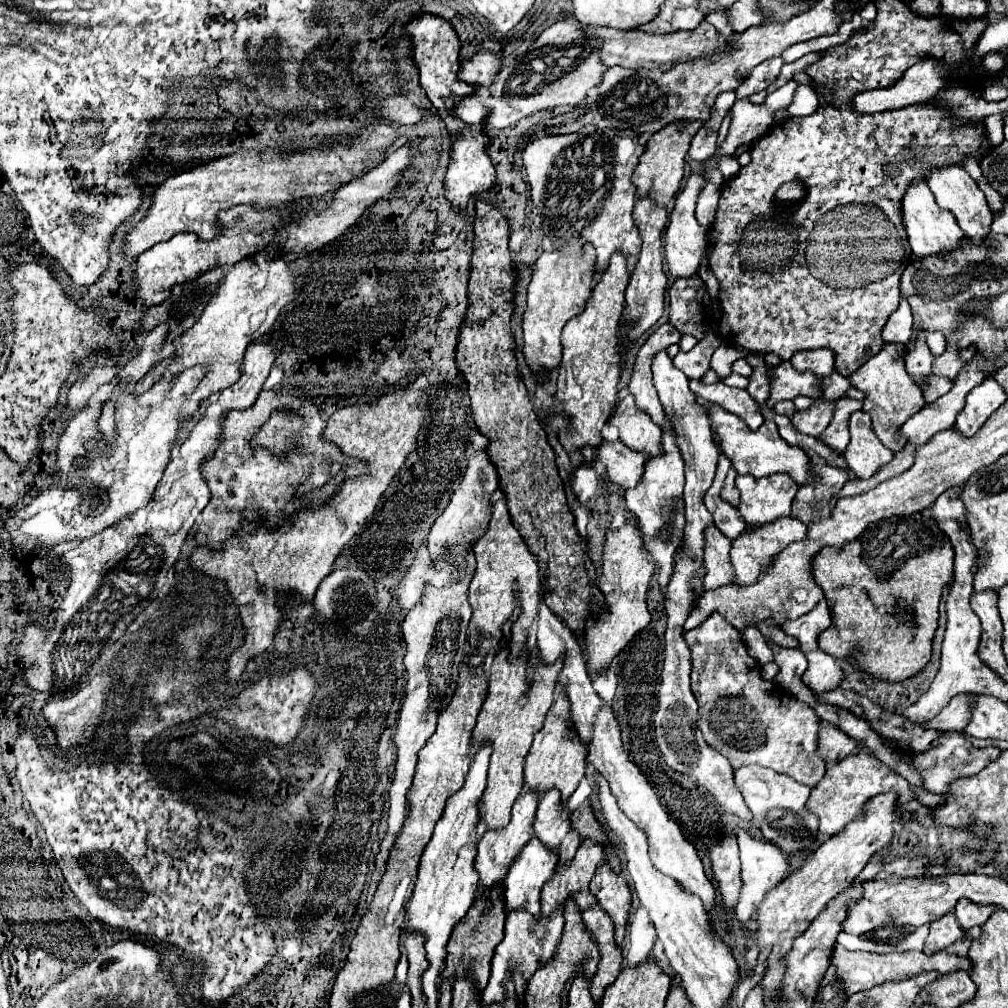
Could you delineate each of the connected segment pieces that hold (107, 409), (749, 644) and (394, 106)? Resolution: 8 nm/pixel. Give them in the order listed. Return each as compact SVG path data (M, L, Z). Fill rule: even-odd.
M113 399L107 401L105 407L103 407L103 415L101 415L101 419L99 419L101 433L103 433L103 437L109 441L109 445L113 445L113 441L115 441L115 417L113 417L115 407L113 407L113 405L115 405Z
M745 627L745 629L741 629L739 633L741 633L743 641L745 641L747 653L749 653L755 661L759 661L761 665L773 661L773 651L771 651L771 647L767 645L765 637L759 633L757 627Z
M389 97L379 105L383 107L383 117L399 125L413 125L419 123L421 117L425 117L425 113L421 113L421 109L407 101L405 97Z

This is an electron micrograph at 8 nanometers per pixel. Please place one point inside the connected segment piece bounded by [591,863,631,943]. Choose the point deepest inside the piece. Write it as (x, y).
(611, 889)

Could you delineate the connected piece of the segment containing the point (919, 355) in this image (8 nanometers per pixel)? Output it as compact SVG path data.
M917 331L915 349L907 351L907 357L905 357L907 373L913 377L917 385L921 385L923 379L931 375L931 363L933 363L933 355L925 345L925 331Z

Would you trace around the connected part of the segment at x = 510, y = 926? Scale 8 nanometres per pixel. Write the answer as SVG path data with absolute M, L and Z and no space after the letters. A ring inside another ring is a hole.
M517 909L517 913L507 915L505 937L495 949L493 965L491 965L491 977L489 977L489 983L483 991L483 1003L485 1005L505 999L505 991L501 987L501 981L505 979L507 971L521 969L523 977L529 979L535 969L539 969L545 961L549 961L549 957L553 957L553 953L555 953L555 949L559 947L559 941L561 941L563 923L565 923L563 911L557 913L557 917L545 917L545 921L541 921L541 917L529 917L529 913L525 913L525 909Z

